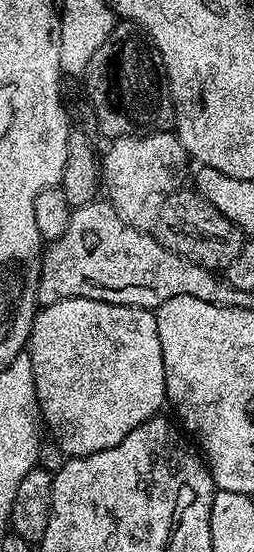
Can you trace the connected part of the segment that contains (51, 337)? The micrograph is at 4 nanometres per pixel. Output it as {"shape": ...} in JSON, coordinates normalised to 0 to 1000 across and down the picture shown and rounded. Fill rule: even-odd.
{"shape":[[[272,540],[236,543],[201,554],[165,554],[134,571],[134,585],[118,596],[110,639],[126,652],[134,676],[134,719],[161,763],[197,777],[209,806],[244,817],[260,830],[327,830],[350,822],[394,819],[409,812],[441,812],[520,783],[551,768],[610,755],[638,734],[661,728],[654,719],[654,683],[646,681],[646,645],[630,630],[630,609],[614,601],[610,563],[571,554],[476,554],[437,547],[398,547],[358,540]]]}

